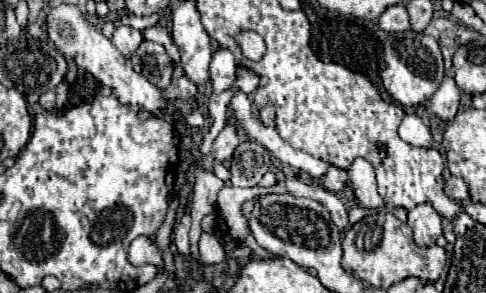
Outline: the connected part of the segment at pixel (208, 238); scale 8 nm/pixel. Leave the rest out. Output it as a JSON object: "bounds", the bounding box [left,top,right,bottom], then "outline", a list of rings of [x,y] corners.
{"bounds":[199,233,225,265],"outline":[[[201,233],[199,241],[199,259],[205,265],[219,265],[225,261],[225,251],[219,239],[211,233]]]}

